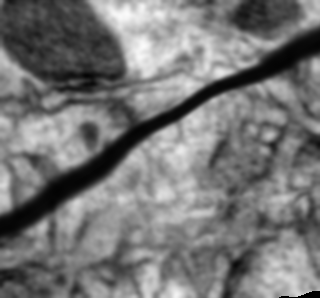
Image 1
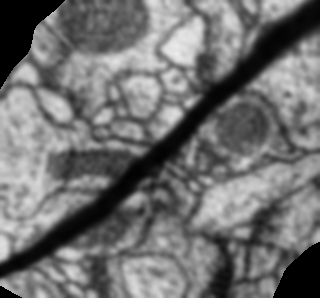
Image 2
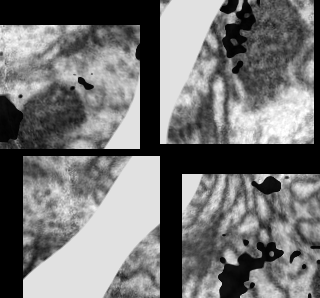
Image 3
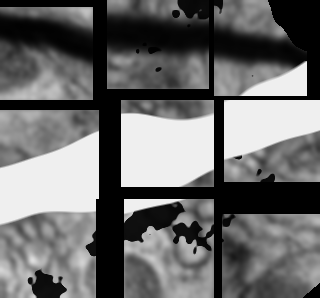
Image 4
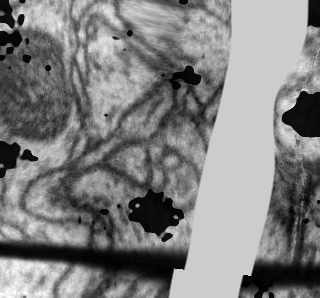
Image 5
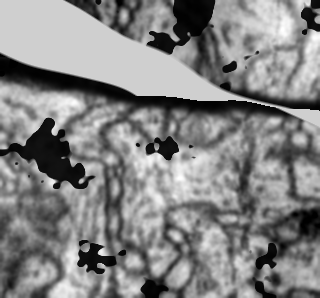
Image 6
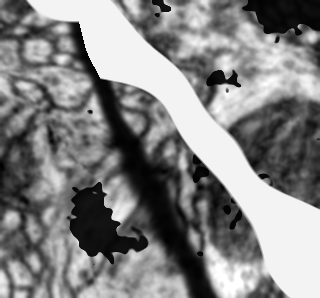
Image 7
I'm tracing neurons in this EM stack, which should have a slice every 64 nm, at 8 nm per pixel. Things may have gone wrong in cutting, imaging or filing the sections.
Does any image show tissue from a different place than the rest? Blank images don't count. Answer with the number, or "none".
2

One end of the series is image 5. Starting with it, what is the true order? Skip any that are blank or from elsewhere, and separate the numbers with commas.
5, 6, 7, 1, 4, 3

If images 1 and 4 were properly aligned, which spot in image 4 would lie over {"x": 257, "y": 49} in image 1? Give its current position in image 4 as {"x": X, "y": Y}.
{"x": 154, "y": 254}

